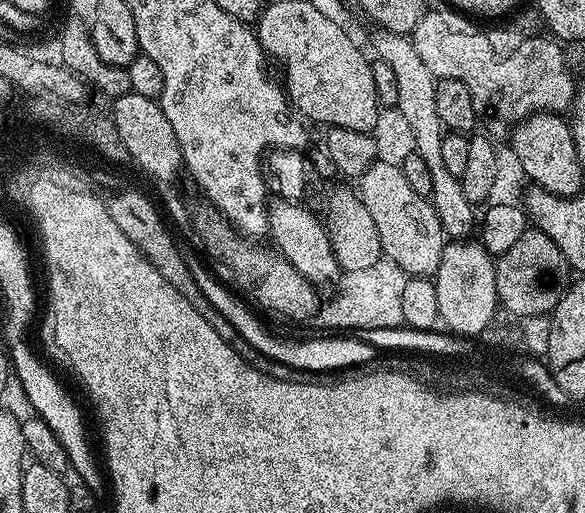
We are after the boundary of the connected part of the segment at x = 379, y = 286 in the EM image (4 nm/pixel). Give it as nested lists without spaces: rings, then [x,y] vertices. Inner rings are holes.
[[[382,257],[366,269],[344,272],[338,282],[339,295],[328,305],[320,306],[316,323],[331,331],[358,331],[360,329],[398,328],[403,322],[400,295],[404,291],[407,274],[392,260]]]

